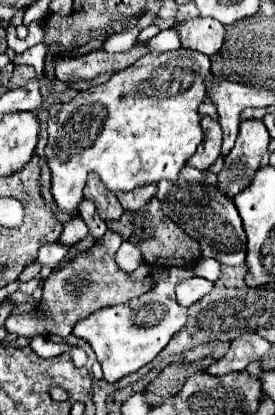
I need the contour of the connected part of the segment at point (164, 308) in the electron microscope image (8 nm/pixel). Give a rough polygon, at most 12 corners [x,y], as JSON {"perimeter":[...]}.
{"perimeter":[[171,267],[149,293],[75,323],[107,383],[153,361],[185,325]]}

